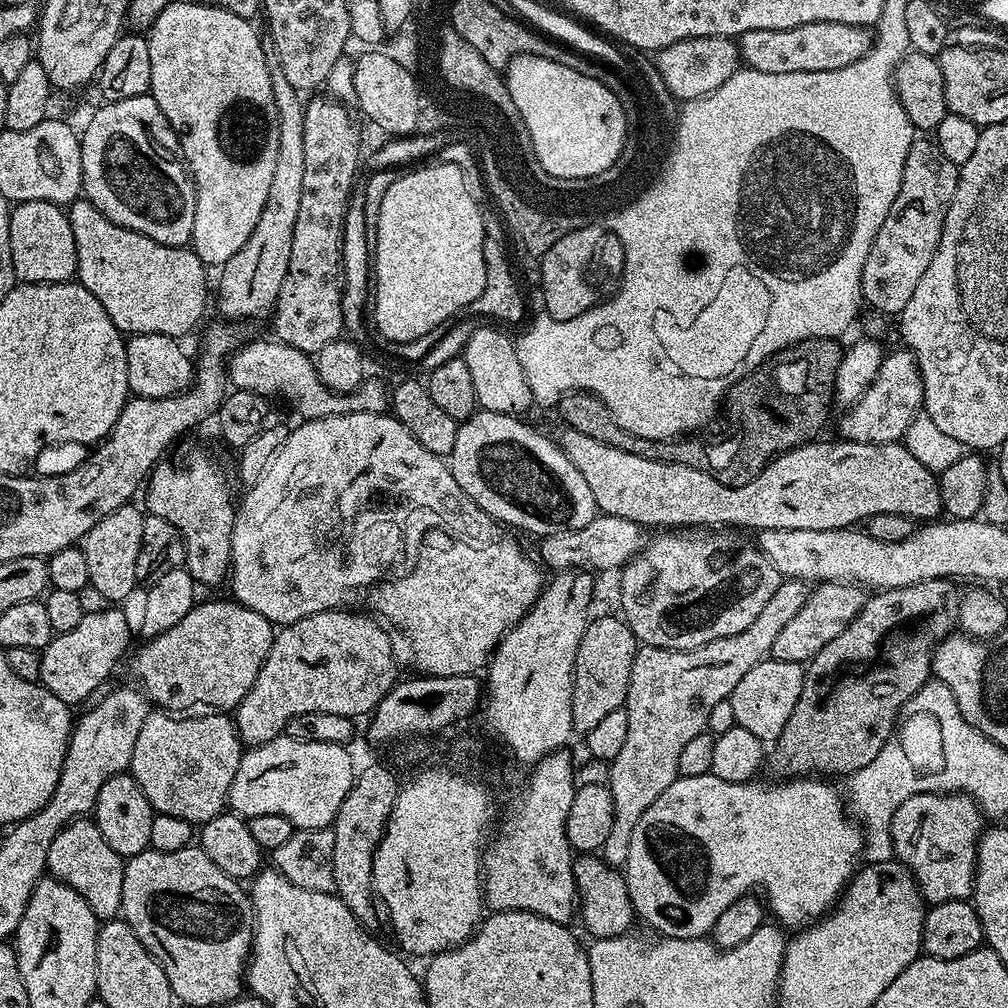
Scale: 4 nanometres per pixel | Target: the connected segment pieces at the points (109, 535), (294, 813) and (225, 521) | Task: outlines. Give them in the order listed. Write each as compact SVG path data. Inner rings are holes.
M135 503L122 505L114 514L106 514L102 522L98 522L84 535L82 549L89 571L89 585L98 590L108 602L122 602L138 587L136 567L138 566L138 550L142 546L142 522L145 513L135 508Z
M278 735L270 742L259 744L257 748L248 748L238 762L238 774L230 782L227 807L238 816L251 818L258 814L282 814L290 818L293 829L331 828L342 798L350 794L354 779L352 756L342 744L330 742L298 742L286 735Z
M192 448L180 460L181 468L161 462L146 480L147 511L166 518L184 541L184 562L197 585L220 584L229 579L232 567L231 538L237 509L228 493L224 476L212 465L212 460L200 448Z

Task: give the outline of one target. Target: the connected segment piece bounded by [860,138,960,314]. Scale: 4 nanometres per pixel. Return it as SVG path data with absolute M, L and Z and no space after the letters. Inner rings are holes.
M928 138L913 139L906 154L898 198L894 198L894 206L890 206L890 214L886 214L882 230L878 230L870 246L866 266L862 266L860 294L867 307L885 314L899 314L906 302L910 302L914 286L918 286L918 278L926 274L926 266L930 266L938 250L946 210L954 198L959 177L958 165L950 162L936 143Z

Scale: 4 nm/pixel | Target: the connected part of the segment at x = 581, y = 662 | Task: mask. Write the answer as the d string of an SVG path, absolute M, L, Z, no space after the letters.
M619 615L600 616L589 619L586 630L582 634L582 642L578 642L578 654L572 671L572 730L576 734L587 734L598 726L601 718L609 716L613 710L625 707L630 686L630 670L634 666L634 658L638 641L635 634Z

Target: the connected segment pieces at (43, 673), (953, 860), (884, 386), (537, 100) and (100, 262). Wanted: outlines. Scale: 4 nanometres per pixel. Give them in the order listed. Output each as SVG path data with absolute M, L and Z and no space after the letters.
M106 606L102 611L84 614L72 631L57 633L41 651L40 679L56 697L69 706L88 697L112 672L130 640L130 626L124 611Z
M923 792L898 806L892 819L895 859L912 871L916 885L929 905L968 900L976 880L976 846L982 835L982 813L976 801L963 794Z
M907 350L899 351L889 351L885 355L878 374L872 379L872 384L856 399L855 404L845 411L848 413L840 420L839 433L843 439L862 442L863 444L894 444L903 441L907 434L907 428L921 411L924 402L924 383L920 377L920 367L916 364L916 357Z
M525 52L508 63L506 79L510 98L514 98L514 106L518 106L518 114L530 134L534 154L548 174L558 178L600 176L622 154L624 143L628 140L626 108L602 81L590 78L578 70L570 70L570 66L562 66L562 62Z
M77 198L67 205L66 215L70 222L70 230L74 230L74 246L76 247L76 276L78 282L98 302L102 302L102 310L110 314L110 322L121 334L166 334L177 338L184 335L204 316L204 307L210 304L210 288L208 292L208 276L206 265L200 261L198 254L191 247L175 248L162 242L154 242L154 238L146 238L141 232L130 230L126 226L118 226L106 218L87 198Z

